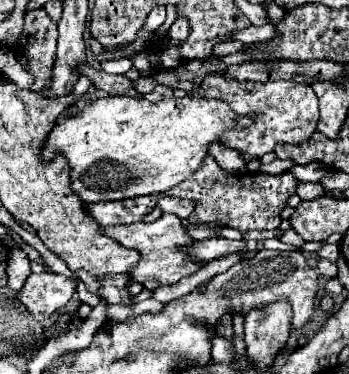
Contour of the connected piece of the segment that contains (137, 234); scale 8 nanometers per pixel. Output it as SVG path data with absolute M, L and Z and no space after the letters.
M163 214L153 224L135 222L129 226L121 226L121 224L119 226L105 226L101 232L111 236L113 240L117 240L119 244L123 244L127 248L139 250L141 262L129 274L133 276L135 282L143 284L147 290L149 288L153 290L153 288L165 286L165 284L177 284L181 278L199 270L199 264L195 264L195 260L191 260L191 256L183 256L185 244L193 244L193 238L187 234L185 226L181 224L181 220L177 216Z

